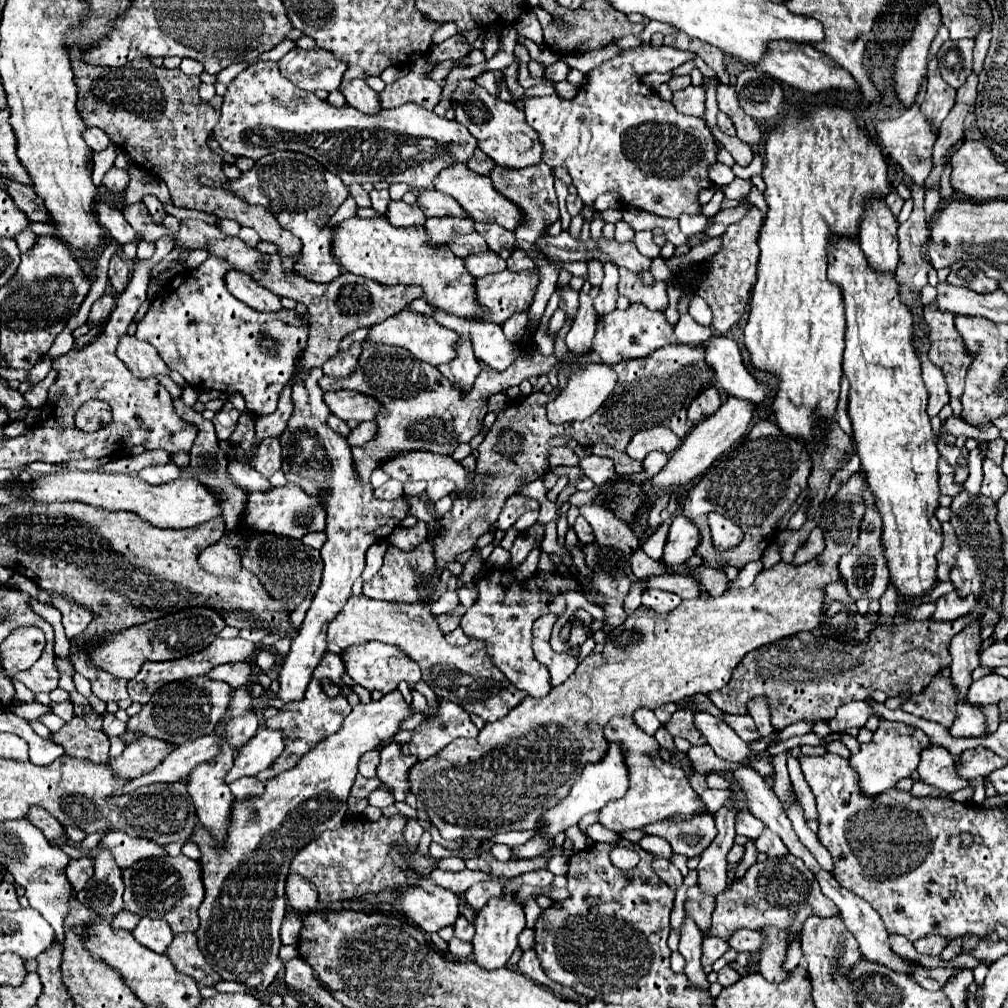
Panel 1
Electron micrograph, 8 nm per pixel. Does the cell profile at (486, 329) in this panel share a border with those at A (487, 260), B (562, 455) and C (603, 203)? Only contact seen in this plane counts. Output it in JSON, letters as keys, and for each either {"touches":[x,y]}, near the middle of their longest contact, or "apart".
{"A":"apart","B":"apart","C":"apart"}

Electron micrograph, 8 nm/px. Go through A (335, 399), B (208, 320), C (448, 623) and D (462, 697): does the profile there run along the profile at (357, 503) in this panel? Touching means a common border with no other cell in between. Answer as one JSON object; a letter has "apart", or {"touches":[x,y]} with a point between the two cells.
{"A":{"touches":[325,403]},"B":{"touches":[294,368]},"C":"apart","D":{"touches":[335,616]}}

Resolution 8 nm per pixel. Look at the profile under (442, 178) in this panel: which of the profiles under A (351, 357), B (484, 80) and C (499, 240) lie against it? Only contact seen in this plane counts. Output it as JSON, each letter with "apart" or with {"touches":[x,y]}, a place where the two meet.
{"A":"apart","B":"apart","C":{"touches":[495,223]}}

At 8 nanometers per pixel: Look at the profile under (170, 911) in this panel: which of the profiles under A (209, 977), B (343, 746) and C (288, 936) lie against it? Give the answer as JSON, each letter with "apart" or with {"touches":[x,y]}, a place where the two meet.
{"A":{"touches":[184,932]},"B":{"touches":[203,897]},"C":"apart"}

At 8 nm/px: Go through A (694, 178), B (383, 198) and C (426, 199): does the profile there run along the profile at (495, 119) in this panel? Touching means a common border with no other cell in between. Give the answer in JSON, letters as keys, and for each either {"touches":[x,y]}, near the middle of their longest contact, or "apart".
{"A":{"touches":[535,132]},"B":"apart","C":"apart"}

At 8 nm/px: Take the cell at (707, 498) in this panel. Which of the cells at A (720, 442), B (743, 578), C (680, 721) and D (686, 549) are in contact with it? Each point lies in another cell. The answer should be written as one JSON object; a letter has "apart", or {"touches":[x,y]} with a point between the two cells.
{"A":{"touches":[722,455]},"B":{"touches":[748,562]},"C":"apart","D":{"touches":[696,527]}}

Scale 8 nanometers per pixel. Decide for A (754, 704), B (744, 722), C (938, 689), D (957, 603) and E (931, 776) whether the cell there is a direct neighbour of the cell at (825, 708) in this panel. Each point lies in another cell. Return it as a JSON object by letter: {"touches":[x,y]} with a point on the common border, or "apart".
{"A":{"touches":[768,705]},"B":{"touches":[735,714]},"C":{"touches":[926,686]},"D":{"touches":[952,620]},"E":"apart"}

